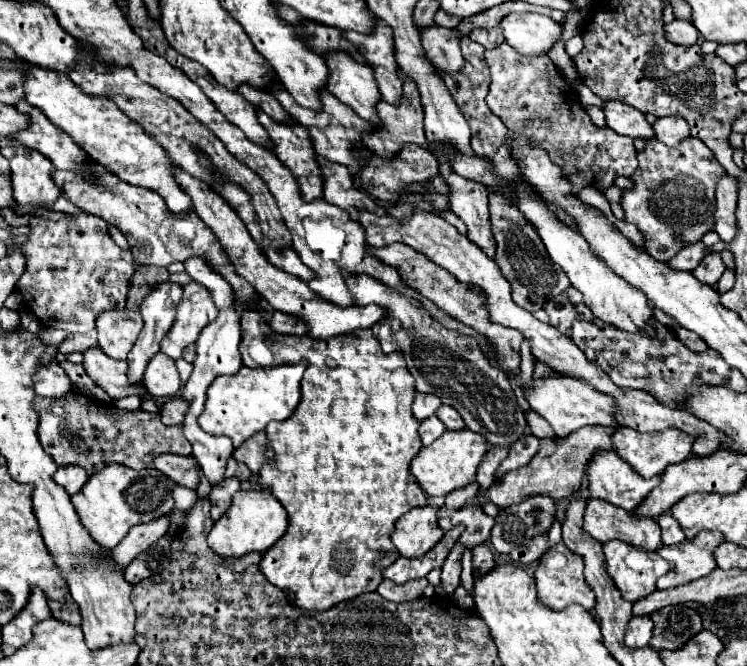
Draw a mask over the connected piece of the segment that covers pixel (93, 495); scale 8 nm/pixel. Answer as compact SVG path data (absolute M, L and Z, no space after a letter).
M109 464L101 472L95 472L81 492L71 496L71 502L93 540L97 540L103 548L113 550L127 536L129 528L167 516L173 510L173 486L175 482L155 468L137 472L121 464Z

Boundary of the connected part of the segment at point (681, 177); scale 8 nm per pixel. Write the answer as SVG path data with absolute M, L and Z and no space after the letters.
M687 138L679 146L669 148L659 140L649 140L637 156L639 168L631 176L635 188L623 192L625 222L635 224L643 236L647 252L655 260L671 260L681 248L677 236L695 244L701 236L713 230L715 218L715 180L725 176L725 168L717 164L713 152L697 138Z

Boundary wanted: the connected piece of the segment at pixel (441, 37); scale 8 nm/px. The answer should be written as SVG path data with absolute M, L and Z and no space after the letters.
M431 24L429 28L421 30L421 42L427 58L437 70L457 72L463 68L465 60L459 50L459 34L455 30Z

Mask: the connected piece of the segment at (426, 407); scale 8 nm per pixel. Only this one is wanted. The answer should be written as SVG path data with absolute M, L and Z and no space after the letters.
M415 394L413 400L413 416L417 420L425 420L435 414L435 410L441 406L441 400L433 394Z

